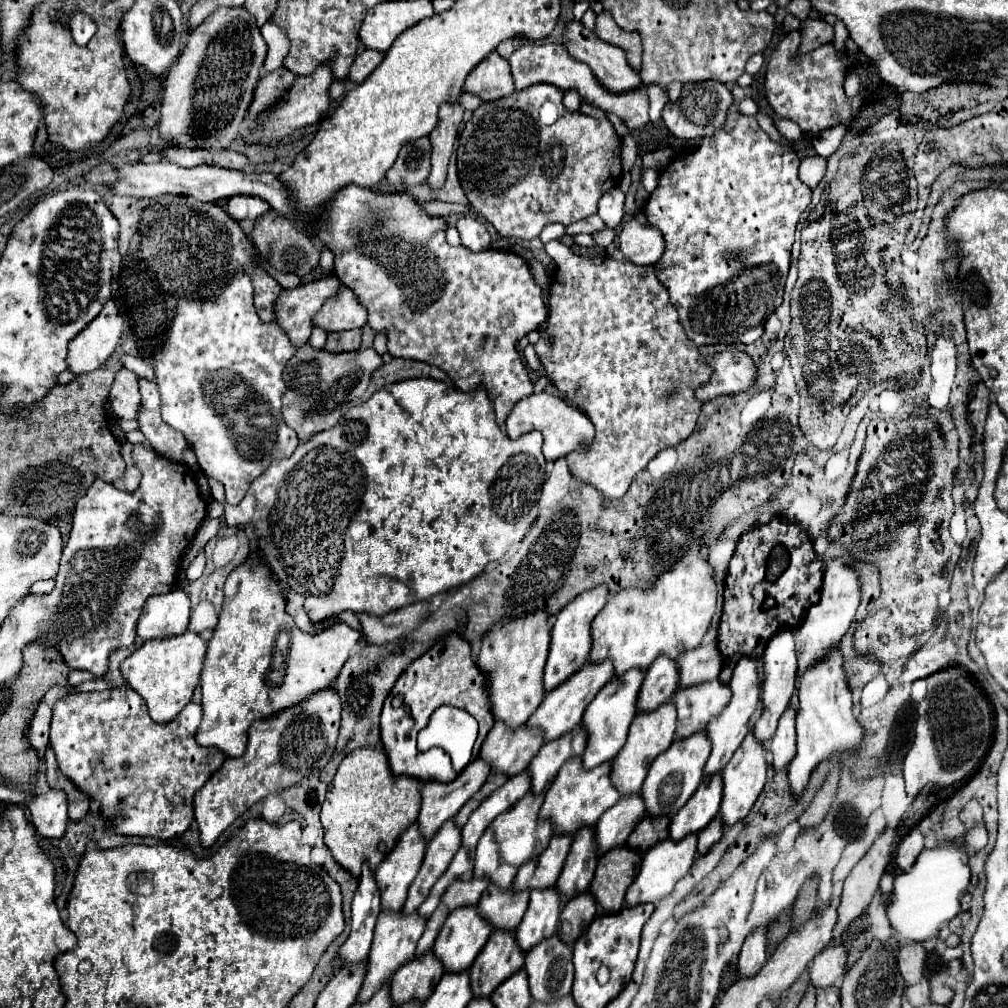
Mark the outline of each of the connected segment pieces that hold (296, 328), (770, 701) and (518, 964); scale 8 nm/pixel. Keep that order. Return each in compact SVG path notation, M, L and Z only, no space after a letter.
M336 276L302 284L294 290L284 290L278 300L278 324L290 334L296 348L310 340L312 316L322 308L328 298L338 296L342 282Z
M780 628L778 634L772 636L772 640L768 642L766 650L764 650L764 686L762 686L762 704L764 704L764 710L762 710L762 716L758 718L756 726L754 726L754 732L756 732L756 738L768 746L770 738L774 736L774 730L778 726L778 718L784 714L786 706L790 704L790 698L794 694L794 688L796 688L796 672L798 672L798 658L796 658L796 642L794 642L794 628Z
M496 928L470 966L474 996L490 996L500 982L520 968L524 968L524 952L518 948L514 930Z

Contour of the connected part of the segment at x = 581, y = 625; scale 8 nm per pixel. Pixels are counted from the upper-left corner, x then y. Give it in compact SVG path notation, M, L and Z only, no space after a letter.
M596 586L586 590L584 594L578 594L578 598L574 598L572 602L568 602L568 606L564 606L558 616L556 616L556 624L552 628L552 642L550 642L550 654L548 654L548 662L546 662L546 670L544 670L544 686L546 692L554 690L558 684L562 684L564 680L568 680L574 672L578 672L584 662L590 656L590 624L596 618L596 614L602 610L602 606L608 602L608 588L606 586Z

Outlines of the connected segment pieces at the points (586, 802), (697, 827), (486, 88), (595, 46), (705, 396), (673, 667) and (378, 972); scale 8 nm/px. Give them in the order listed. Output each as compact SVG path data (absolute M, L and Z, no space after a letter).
M582 756L566 760L562 770L558 772L558 778L546 792L546 800L540 810L540 818L550 818L554 832L568 832L574 836L582 826L594 826L598 818L620 800L620 792L610 780L612 772L612 760L600 764L598 768L586 770L582 764Z
M704 778L690 800L676 812L670 822L670 838L680 840L690 832L700 832L718 814L722 798L722 778Z
M498 52L490 54L486 62L480 62L480 66L476 66L468 74L464 82L464 92L476 94L482 102L492 102L504 98L506 94L512 94L514 80L510 74L508 60L500 58Z
M572 22L564 34L564 46L566 50L570 52L570 56L582 60L584 64L590 66L590 70L594 72L594 76L598 78L598 82L608 90L608 92L614 92L614 94L622 94L622 92L632 92L632 90L638 90L640 86L646 86L640 78L640 72L630 68L630 64L626 62L626 52L620 50L618 46L612 46L608 42L602 42L592 30L584 28L582 22Z
M728 350L716 356L708 356L710 366L714 368L714 374L710 382L702 388L698 388L696 396L700 400L712 400L718 394L732 394L746 390L754 382L754 362L748 354L738 350Z
M660 654L654 660L654 666L646 672L640 696L638 696L638 712L656 710L660 704L668 702L678 690L680 670L678 662L666 654Z
M382 910L378 916L378 924L374 930L374 942L368 954L368 972L364 978L364 986L358 994L358 1002L366 1002L372 998L372 994L386 982L392 978L392 974L410 958L414 958L416 954L416 942L422 936L426 928L426 918L420 916L418 912L412 914L404 914L402 910L392 912L392 910Z

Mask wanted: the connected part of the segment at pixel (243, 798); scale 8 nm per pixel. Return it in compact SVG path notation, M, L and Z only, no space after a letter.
M336 690L314 694L306 702L284 710L266 720L258 720L248 728L248 746L244 756L226 758L222 768L194 794L194 818L200 832L200 844L212 846L216 838L252 804L268 794L282 792L322 770L334 754L340 728L340 702Z

